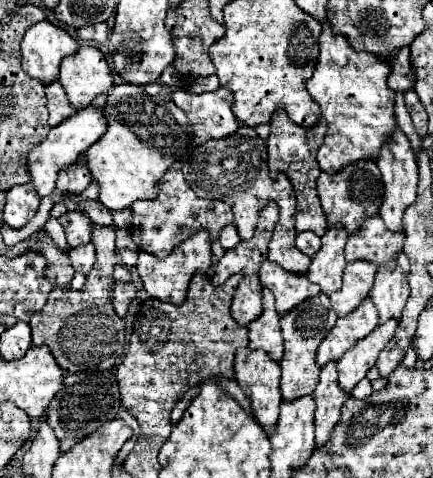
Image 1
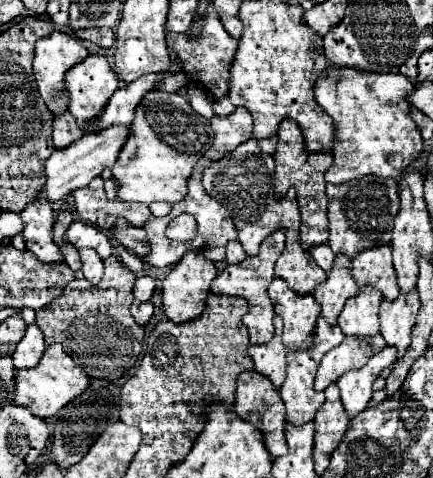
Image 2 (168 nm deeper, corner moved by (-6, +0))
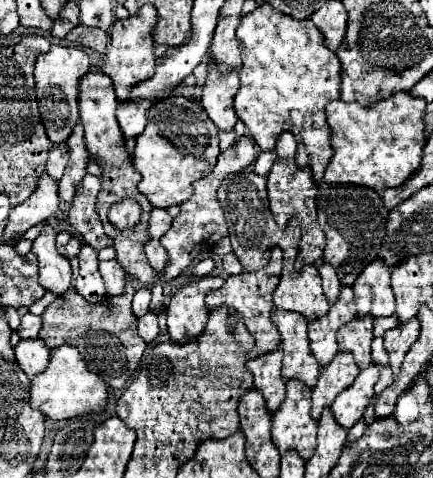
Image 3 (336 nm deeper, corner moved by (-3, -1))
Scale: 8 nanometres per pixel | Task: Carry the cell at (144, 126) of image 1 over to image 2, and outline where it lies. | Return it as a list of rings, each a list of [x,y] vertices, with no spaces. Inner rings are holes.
[[[147,92],[135,108],[127,142],[113,164],[113,180],[119,184],[117,198],[125,202],[169,202],[175,204],[187,194],[187,178],[197,160],[211,148],[213,130],[209,120],[197,114],[179,94]]]

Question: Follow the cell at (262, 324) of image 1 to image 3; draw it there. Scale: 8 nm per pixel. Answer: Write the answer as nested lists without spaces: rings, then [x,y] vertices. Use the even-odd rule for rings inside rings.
[[[272,351],[266,355],[260,355],[256,359],[250,359],[246,363],[246,369],[254,375],[254,389],[264,395],[266,409],[270,415],[274,415],[284,401],[286,387],[284,379],[280,375],[282,371],[282,351]]]

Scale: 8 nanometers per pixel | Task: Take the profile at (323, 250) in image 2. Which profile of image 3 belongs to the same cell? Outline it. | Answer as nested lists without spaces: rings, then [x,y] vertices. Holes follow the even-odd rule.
[[[320,261],[320,263],[316,263],[316,265],[318,265],[320,277],[322,277],[322,289],[324,289],[324,295],[326,295],[328,303],[332,305],[332,303],[338,299],[338,293],[340,293],[340,281],[338,281],[334,269],[332,269],[328,263]]]

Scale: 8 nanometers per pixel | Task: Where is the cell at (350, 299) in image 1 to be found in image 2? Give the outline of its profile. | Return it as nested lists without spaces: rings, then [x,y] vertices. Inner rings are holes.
[[[359,286],[355,298],[345,302],[343,312],[339,314],[339,326],[343,334],[355,336],[375,336],[379,334],[379,304],[383,296],[379,290],[371,290],[369,286]]]

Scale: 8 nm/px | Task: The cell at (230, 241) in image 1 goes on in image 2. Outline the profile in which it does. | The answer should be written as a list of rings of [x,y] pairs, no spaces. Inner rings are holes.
[[[233,240],[233,242],[229,242],[227,244],[227,262],[229,264],[237,264],[237,262],[243,262],[247,258],[247,254],[245,254],[245,250],[243,250],[243,246],[237,242],[237,240]]]

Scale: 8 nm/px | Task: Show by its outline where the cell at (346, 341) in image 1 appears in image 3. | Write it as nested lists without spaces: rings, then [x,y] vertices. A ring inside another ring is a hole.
[[[338,353],[332,359],[332,363],[320,371],[318,385],[312,391],[312,411],[310,411],[312,419],[318,421],[322,415],[322,409],[330,407],[332,401],[340,395],[340,391],[348,389],[354,383],[358,373],[360,369],[356,367],[352,355]]]

